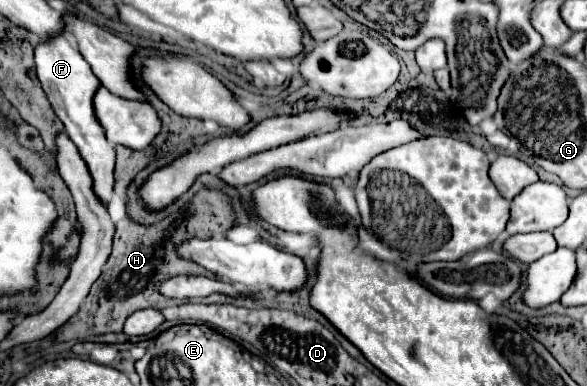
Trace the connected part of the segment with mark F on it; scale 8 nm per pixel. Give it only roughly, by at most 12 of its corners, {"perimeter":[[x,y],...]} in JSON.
{"perimeter":[[64,33],[34,49],[58,119],[108,205],[116,151],[94,117],[100,81]]}

